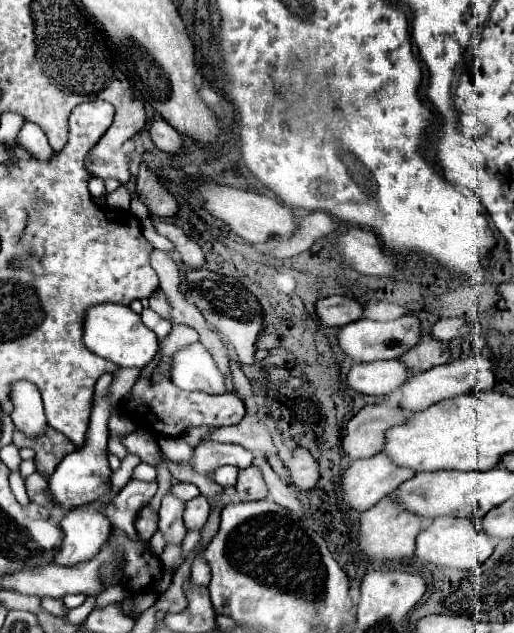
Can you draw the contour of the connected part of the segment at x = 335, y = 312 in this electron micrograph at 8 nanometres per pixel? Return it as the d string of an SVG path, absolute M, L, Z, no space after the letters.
M332 295L316 301L316 315L324 327L342 327L362 317L362 307L348 297Z

